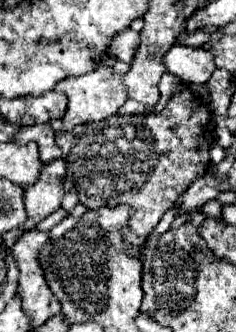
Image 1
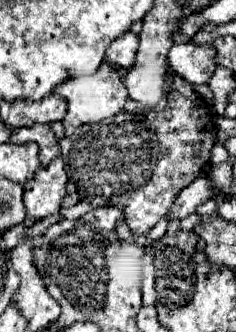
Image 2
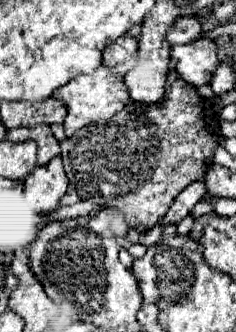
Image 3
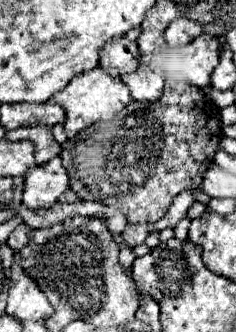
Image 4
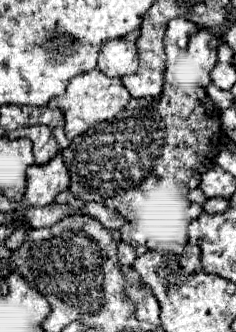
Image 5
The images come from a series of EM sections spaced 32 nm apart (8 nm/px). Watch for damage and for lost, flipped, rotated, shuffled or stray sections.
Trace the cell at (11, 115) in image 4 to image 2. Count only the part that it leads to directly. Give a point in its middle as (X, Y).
(16, 114)

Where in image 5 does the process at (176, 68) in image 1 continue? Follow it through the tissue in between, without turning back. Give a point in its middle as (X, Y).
(203, 55)

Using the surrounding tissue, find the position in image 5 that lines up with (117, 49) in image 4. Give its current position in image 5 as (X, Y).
(117, 49)

